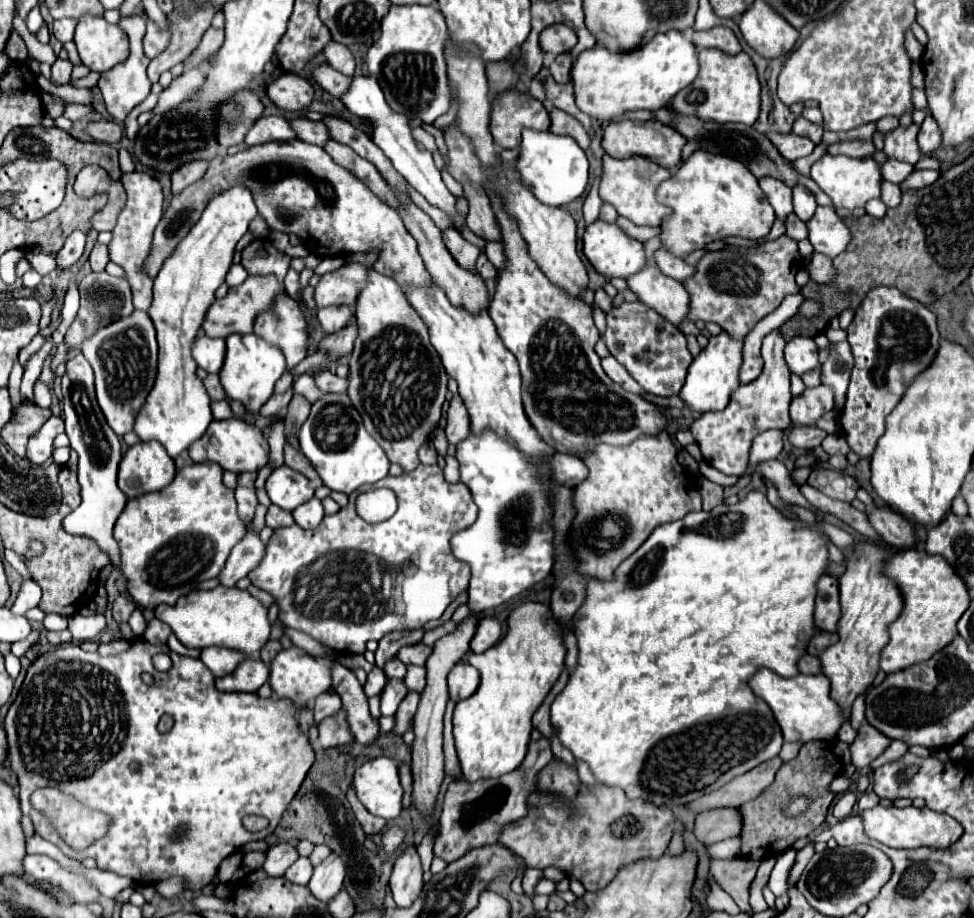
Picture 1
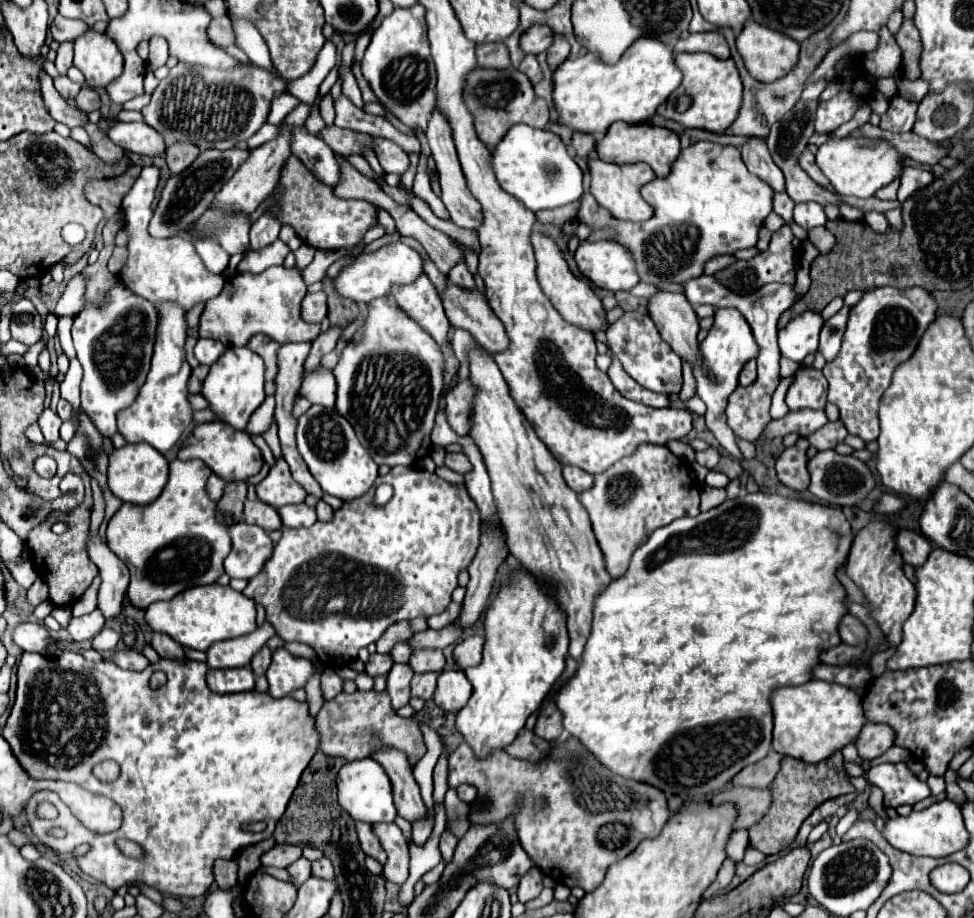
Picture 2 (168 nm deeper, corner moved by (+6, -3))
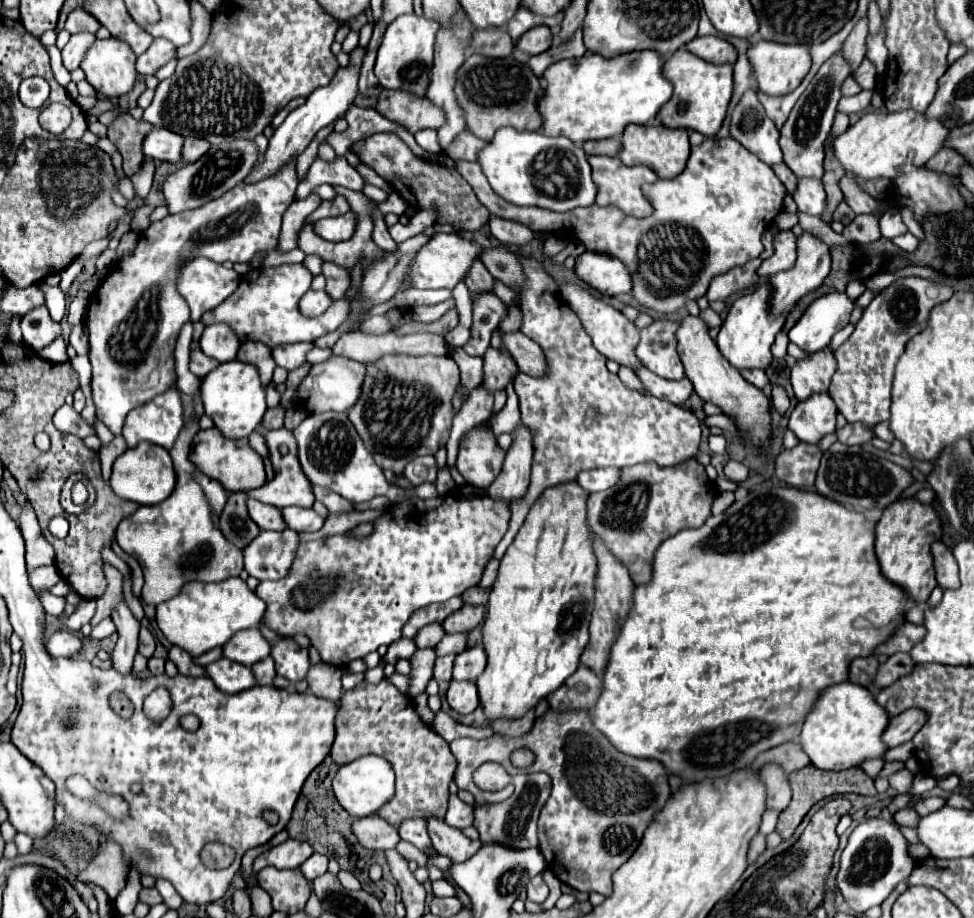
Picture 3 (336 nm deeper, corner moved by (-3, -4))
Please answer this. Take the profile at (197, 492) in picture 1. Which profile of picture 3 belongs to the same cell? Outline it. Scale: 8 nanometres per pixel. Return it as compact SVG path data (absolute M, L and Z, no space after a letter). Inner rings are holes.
M199 394L193 396L193 400L195 420L185 424L175 446L169 450L177 474L175 490L161 504L139 506L131 516L121 520L117 528L117 544L123 552L135 556L143 568L145 584L141 590L141 598L145 604L153 606L177 596L177 592L187 582L221 582L239 576L243 570L241 550L237 550L237 546L233 546L233 542L229 542L217 528L213 520L213 510L195 480L197 468L187 458L187 442L191 442L193 436L199 432L197 420L203 414Z

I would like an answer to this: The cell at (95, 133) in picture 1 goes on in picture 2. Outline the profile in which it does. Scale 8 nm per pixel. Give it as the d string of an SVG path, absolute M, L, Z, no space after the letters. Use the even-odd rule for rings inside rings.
M118 121L114 129L108 133L110 141L122 147L128 153L138 153L138 155L148 155L156 157L166 151L166 143L160 133L156 133L150 125L144 121L138 123L122 123Z

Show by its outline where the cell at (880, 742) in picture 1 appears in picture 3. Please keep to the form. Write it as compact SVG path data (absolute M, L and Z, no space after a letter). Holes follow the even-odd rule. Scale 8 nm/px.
M905 710L903 714L889 720L889 726L883 732L883 744L887 748L895 748L899 744L909 742L917 730L925 724L927 714L923 710Z

